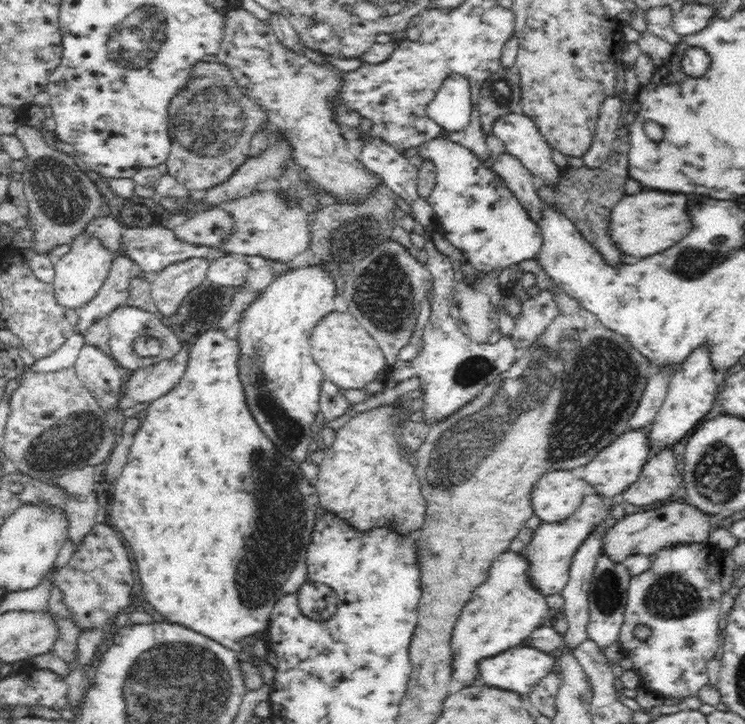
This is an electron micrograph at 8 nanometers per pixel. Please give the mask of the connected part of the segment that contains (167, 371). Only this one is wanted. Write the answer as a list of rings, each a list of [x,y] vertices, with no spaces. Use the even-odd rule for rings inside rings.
[[[185,347],[168,360],[161,360],[158,364],[133,372],[124,385],[123,402],[150,404],[153,400],[164,396],[180,382],[187,368],[188,360],[189,350]]]

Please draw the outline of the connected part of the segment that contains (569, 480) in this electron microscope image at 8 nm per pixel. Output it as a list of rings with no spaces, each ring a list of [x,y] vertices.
[[[568,470],[543,474],[530,493],[534,514],[546,523],[566,520],[589,493],[589,484]]]

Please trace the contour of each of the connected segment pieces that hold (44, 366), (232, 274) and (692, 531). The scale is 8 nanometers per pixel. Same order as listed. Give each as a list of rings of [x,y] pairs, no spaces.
[[[78,333],[70,335],[64,345],[45,358],[38,359],[32,366],[25,366],[23,372],[56,372],[75,367],[80,350],[85,346],[85,337]]]
[[[224,255],[210,261],[206,280],[220,286],[240,286],[245,282],[250,265],[239,255]]]
[[[671,499],[662,508],[626,515],[619,521],[612,521],[602,531],[601,552],[610,561],[622,563],[636,555],[651,557],[660,549],[668,548],[680,543],[705,543],[710,532],[718,528],[718,514],[704,514],[683,499]]]

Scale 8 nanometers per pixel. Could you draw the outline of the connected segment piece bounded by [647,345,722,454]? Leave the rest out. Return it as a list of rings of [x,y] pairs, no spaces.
[[[703,345],[695,352],[692,352],[688,359],[680,364],[676,372],[671,376],[667,393],[663,405],[660,407],[656,418],[649,425],[647,434],[649,438],[649,449],[655,454],[664,446],[668,449],[678,446],[680,440],[698,424],[702,422],[704,416],[712,410],[712,402],[716,400],[718,384],[722,379],[717,370],[712,366],[710,361],[710,349],[708,345]]]

